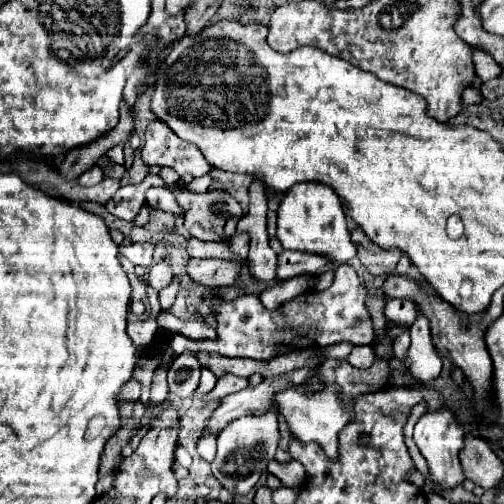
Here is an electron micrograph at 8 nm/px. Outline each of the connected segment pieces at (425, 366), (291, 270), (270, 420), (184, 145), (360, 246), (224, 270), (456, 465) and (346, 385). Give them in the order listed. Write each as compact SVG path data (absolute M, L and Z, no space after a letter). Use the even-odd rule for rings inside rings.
M419 316L419 320L415 320L415 324L409 328L409 334L411 334L411 346L407 350L403 364L417 380L437 378L441 374L443 362L431 344L427 318Z
M287 252L277 254L277 278L287 280L297 274L313 274L323 268L327 262L323 256L311 256L305 252Z
M275 410L263 416L245 416L227 424L217 438L217 458L213 460L213 474L221 486L233 494L247 494L259 480L263 468L275 458L279 444L279 424ZM257 452L257 456L253 456Z
M161 120L149 124L141 154L147 166L169 166L177 174L205 176L211 172L211 164L207 164L201 150L191 142L183 142Z
M361 228L351 232L351 240L357 246L357 258L361 260L361 264L369 270L369 274L373 276L389 276L393 274L401 252L397 248L393 250L383 250L377 244L373 244L371 240L367 240L367 236L363 234Z
M189 258L185 272L191 280L203 286L229 286L239 276L241 264L231 260L213 260L213 258Z
M445 408L443 412L423 414L419 418L419 422L415 424L413 440L415 440L417 448L421 450L421 454L425 456L427 466L429 466L429 476L425 478L425 486L423 486L425 494L441 494L441 492L453 490L455 486L461 486L465 482L465 474L463 474L461 462L459 462L459 452L463 450L465 430L455 420L455 414L451 410Z
M327 358L319 366L319 372L315 376L325 382L325 388L321 392L315 392L315 394L307 396L305 386L289 388L287 392L279 392L275 408L279 412L283 412L287 424L289 424L289 430L295 438L299 438L303 442L317 442L317 444L323 446L323 450L329 458L335 458L337 448L339 448L337 434L347 422L353 420L353 400L355 400L355 396L365 394L365 392L375 392L375 390L383 388L387 378L389 378L389 362L375 362L371 368L359 370L359 368L353 368L347 360Z

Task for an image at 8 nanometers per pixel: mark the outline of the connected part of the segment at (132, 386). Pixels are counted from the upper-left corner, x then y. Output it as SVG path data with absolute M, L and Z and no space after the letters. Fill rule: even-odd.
M131 378L131 380L121 388L121 392L117 394L117 400L119 400L119 402L137 402L137 400L139 400L139 394L141 394L141 384L139 384L139 380Z

